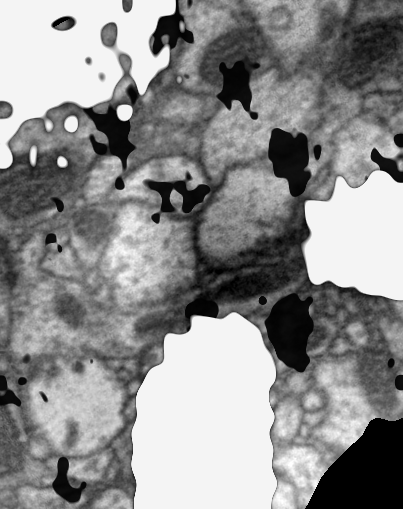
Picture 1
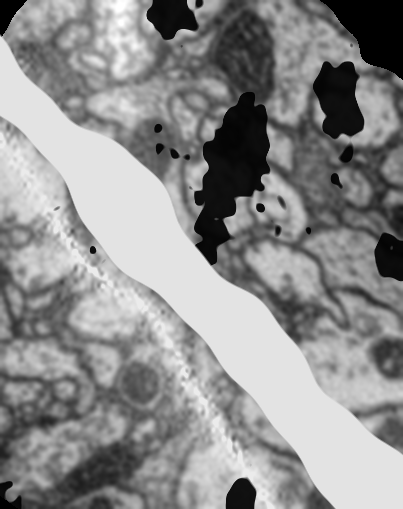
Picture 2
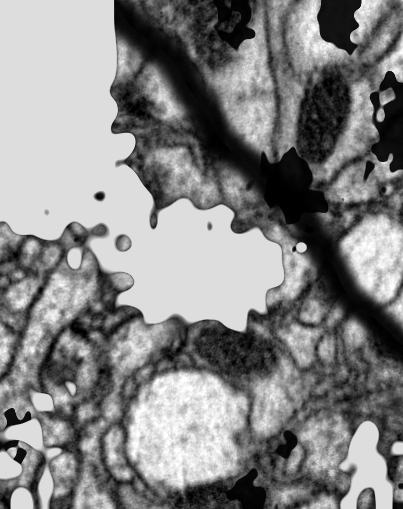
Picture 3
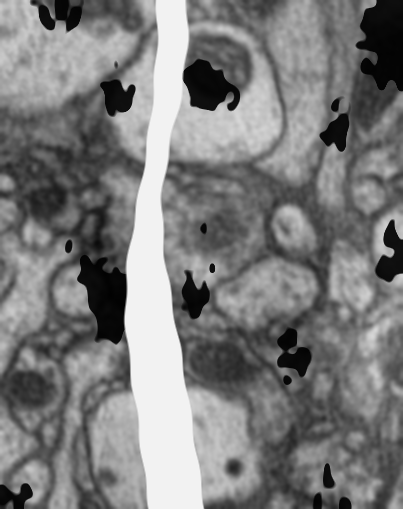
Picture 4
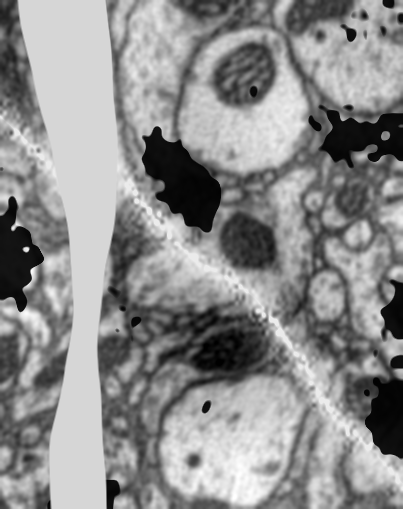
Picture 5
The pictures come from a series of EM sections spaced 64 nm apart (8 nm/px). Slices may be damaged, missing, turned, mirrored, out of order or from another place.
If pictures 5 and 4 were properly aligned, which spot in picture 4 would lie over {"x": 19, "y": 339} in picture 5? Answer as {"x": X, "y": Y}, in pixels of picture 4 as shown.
{"x": 399, "y": 343}

